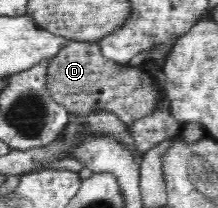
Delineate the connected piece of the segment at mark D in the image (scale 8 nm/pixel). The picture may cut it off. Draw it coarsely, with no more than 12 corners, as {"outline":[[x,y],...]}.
{"outline":[[74,41],[46,91],[72,117],[107,110],[130,126],[160,105],[141,66]]}

